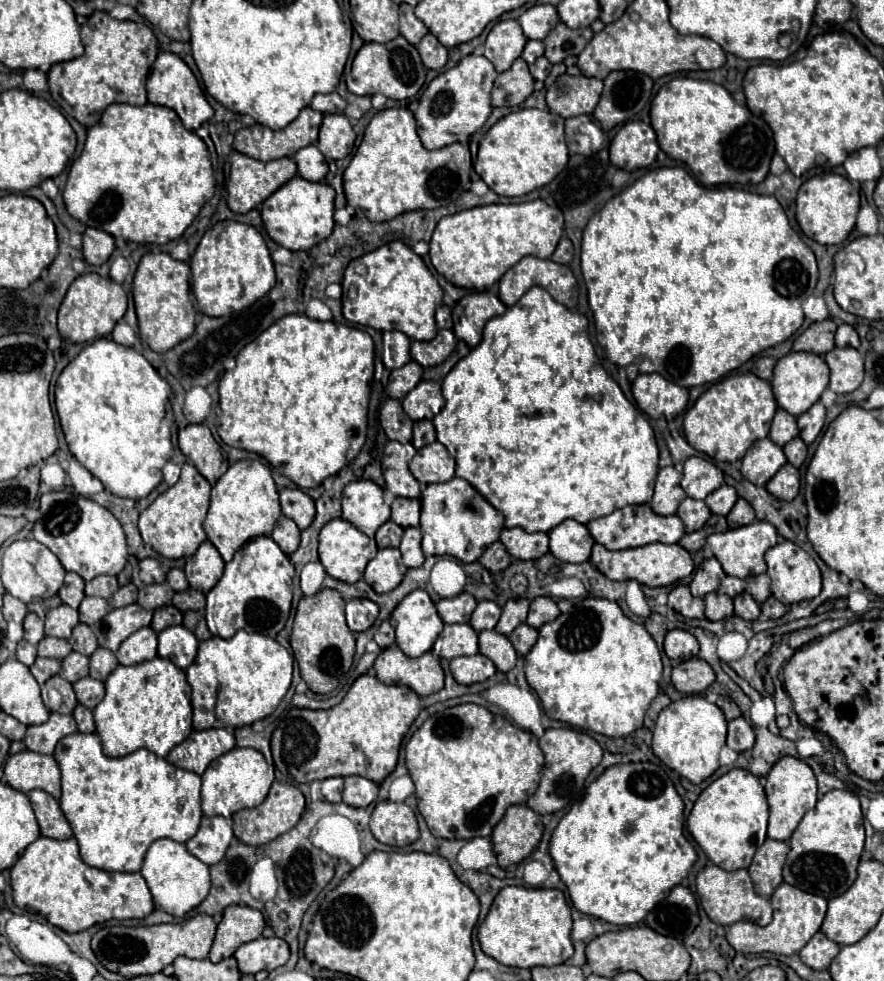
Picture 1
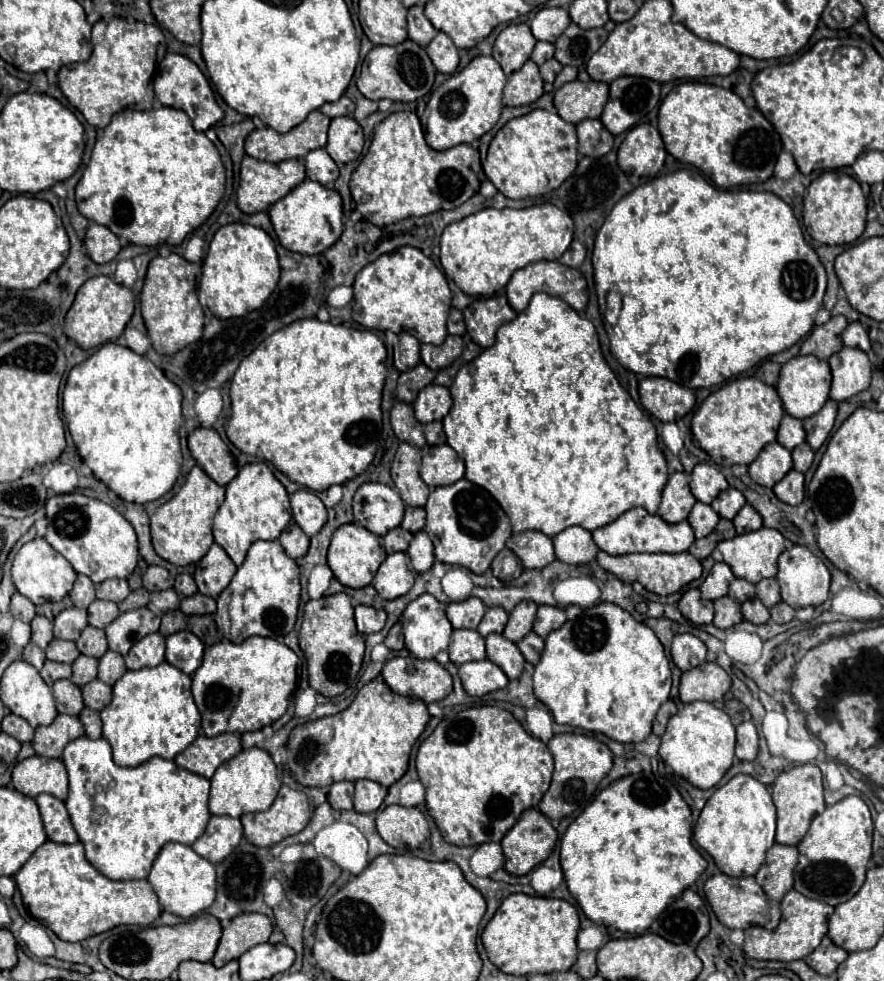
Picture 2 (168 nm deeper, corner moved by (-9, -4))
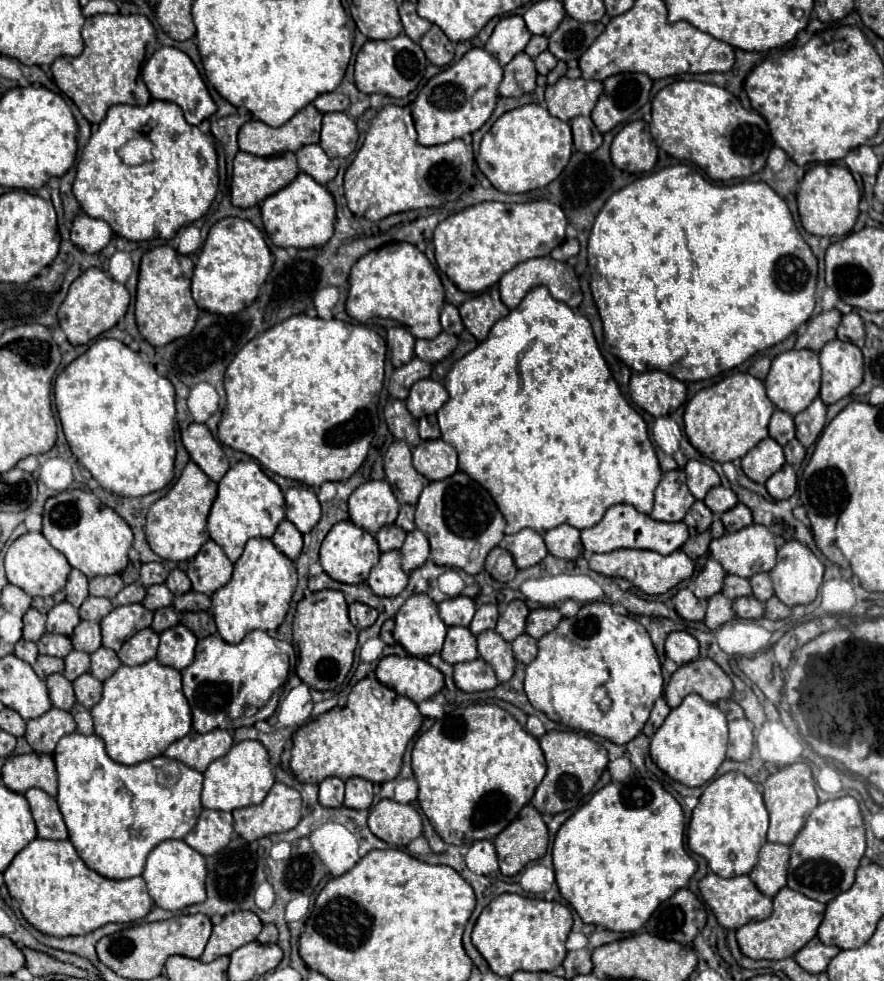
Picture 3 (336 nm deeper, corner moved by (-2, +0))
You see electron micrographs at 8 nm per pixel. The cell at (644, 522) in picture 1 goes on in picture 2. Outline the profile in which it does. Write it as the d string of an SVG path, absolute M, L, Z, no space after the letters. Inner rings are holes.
M631 508L625 514L621 514L617 520L613 520L611 524L597 528L593 532L593 540L601 550L605 550L607 554L613 554L613 556L631 554L631 552L669 552L669 554L675 554L675 552L689 550L695 536L693 536L693 528L687 522L669 524L661 516L649 514L645 508Z

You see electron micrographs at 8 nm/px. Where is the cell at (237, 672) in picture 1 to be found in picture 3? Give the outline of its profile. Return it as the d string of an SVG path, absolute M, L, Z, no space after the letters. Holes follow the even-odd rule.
M252 630L240 644L228 644L218 634L202 638L196 646L194 662L182 670L184 696L192 708L192 726L204 734L214 728L236 730L252 726L258 720L268 720L276 708L264 708L268 698L286 682L288 670L294 671L297 656L289 656L292 646L276 640L262 630Z

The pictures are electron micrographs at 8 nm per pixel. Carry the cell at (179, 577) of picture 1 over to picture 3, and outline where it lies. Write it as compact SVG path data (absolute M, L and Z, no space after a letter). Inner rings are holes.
M172 570L166 580L166 586L172 594L186 594L190 590L190 580L182 570Z

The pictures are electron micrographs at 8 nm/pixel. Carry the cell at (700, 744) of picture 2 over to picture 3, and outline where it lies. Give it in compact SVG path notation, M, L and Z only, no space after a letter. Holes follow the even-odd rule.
M690 694L674 708L664 724L656 730L650 744L650 756L656 766L666 772L672 780L684 786L704 786L710 782L726 758L728 744L728 720L714 706L696 694Z

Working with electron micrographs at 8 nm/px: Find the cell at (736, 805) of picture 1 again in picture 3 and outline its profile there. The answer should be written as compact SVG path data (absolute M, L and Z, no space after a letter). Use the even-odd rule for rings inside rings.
M728 772L702 792L688 824L688 848L706 858L710 870L722 878L750 874L758 852L766 844L768 812L756 784L742 772Z

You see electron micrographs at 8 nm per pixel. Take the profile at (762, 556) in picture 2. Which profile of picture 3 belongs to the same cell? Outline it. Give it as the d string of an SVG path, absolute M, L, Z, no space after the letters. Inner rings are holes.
M750 524L738 532L724 534L710 542L710 556L722 564L728 574L736 574L742 578L750 578L758 572L768 572L776 566L776 544L774 534L768 532L762 524Z

